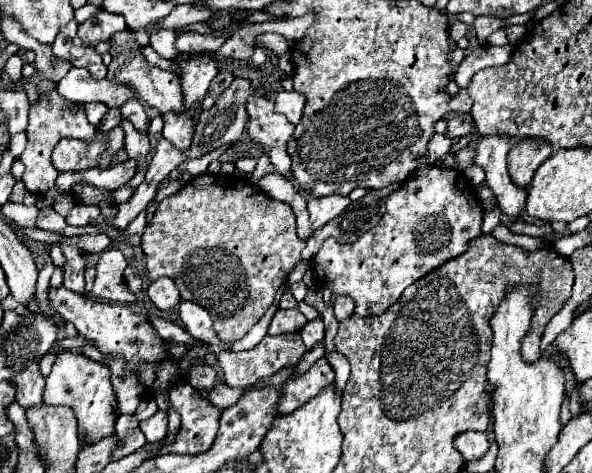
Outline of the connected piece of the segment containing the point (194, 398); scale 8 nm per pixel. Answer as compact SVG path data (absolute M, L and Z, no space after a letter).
M183 382L183 384L175 386L175 390L171 390L171 394L169 394L169 404L171 404L173 410L179 412L179 416L181 416L181 426L179 426L179 432L177 432L175 442L171 445L163 446L159 450L158 455L175 453L193 456L193 454L203 454L203 452L207 452L207 450L211 448L215 436L217 436L221 410L215 408L211 402L203 400L201 394L199 394L191 384L187 384L187 382Z

